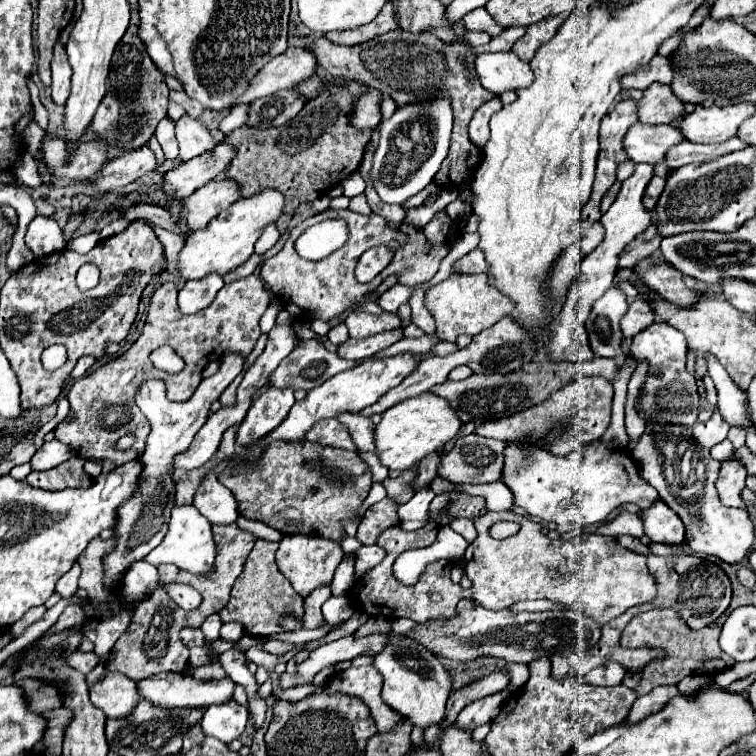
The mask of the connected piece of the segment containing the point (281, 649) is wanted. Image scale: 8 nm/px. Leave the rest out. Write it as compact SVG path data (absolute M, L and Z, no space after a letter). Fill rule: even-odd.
M270 639L270 641L266 641L266 643L262 645L262 651L266 651L266 653L274 653L274 655L284 655L284 653L288 653L292 647L294 647L294 645L288 643L288 641Z

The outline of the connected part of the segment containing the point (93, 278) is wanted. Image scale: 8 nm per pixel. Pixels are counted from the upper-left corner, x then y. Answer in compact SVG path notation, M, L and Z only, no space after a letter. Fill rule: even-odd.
M92 264L83 265L77 273L76 277L77 287L81 291L87 291L94 288L98 284L99 273L100 271L98 267L96 267L95 265Z

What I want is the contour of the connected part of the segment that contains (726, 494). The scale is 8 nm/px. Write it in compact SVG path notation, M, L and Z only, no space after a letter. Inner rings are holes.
M728 459L722 463L720 477L716 481L716 489L718 489L722 505L746 509L746 503L742 499L742 489L746 487L744 479L746 479L746 467L744 465L740 465L734 459Z

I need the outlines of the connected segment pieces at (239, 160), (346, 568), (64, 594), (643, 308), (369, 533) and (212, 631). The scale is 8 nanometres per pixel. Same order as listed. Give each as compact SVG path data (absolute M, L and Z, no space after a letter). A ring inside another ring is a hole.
M346 79L346 85L330 85L330 89L304 105L304 109L282 127L240 127L222 139L236 149L236 157L230 161L228 173L240 183L244 199L260 193L262 189L278 189L286 197L286 209L276 221L280 233L286 233L292 213L302 201L314 201L326 195L330 187L338 185L358 169L364 145L370 141L370 129L360 131L350 125L354 97L360 97L360 93L360 85Z
M344 553L344 559L338 565L332 581L332 595L348 595L350 587L354 585L354 559L356 553Z
M76 563L62 579L58 579L58 583L56 583L56 593L58 593L62 599L74 597L76 591L78 591L78 577L80 577L80 567L78 567L78 563Z
M636 299L634 303L630 303L630 309L622 317L620 329L622 329L622 335L624 337L634 337L636 333L644 331L652 323L654 323L654 313L650 311L648 301Z
M382 499L380 503L372 505L366 513L364 513L364 519L360 521L358 525L358 533L356 533L356 539L362 543L362 545L374 545L376 539L378 539L378 533L382 533L384 529L400 523L398 519L398 505L392 501L392 499Z
M210 615L210 617L204 621L204 625L202 625L200 629L204 631L206 639L208 639L208 641L212 641L212 639L216 639L216 637L218 637L218 631L220 631L220 627L222 627L222 621L220 621L220 617L218 617L218 615Z

